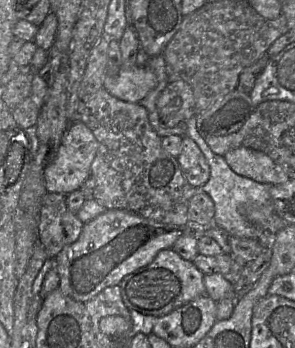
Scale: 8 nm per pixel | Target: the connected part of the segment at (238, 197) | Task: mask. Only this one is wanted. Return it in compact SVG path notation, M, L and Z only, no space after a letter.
M195 117L188 119L186 123L187 129L185 137L189 137L196 143L210 168L209 180L201 188L201 191L209 195L214 203L214 225L216 227L218 226L231 237L257 239L267 250L270 250L273 244L273 235L264 233L258 227L249 222L243 213L243 209L250 204L256 204L259 206L263 206L266 203L272 204L270 195L271 185L259 183L234 173L224 157L214 154L206 144L204 138L198 133Z

